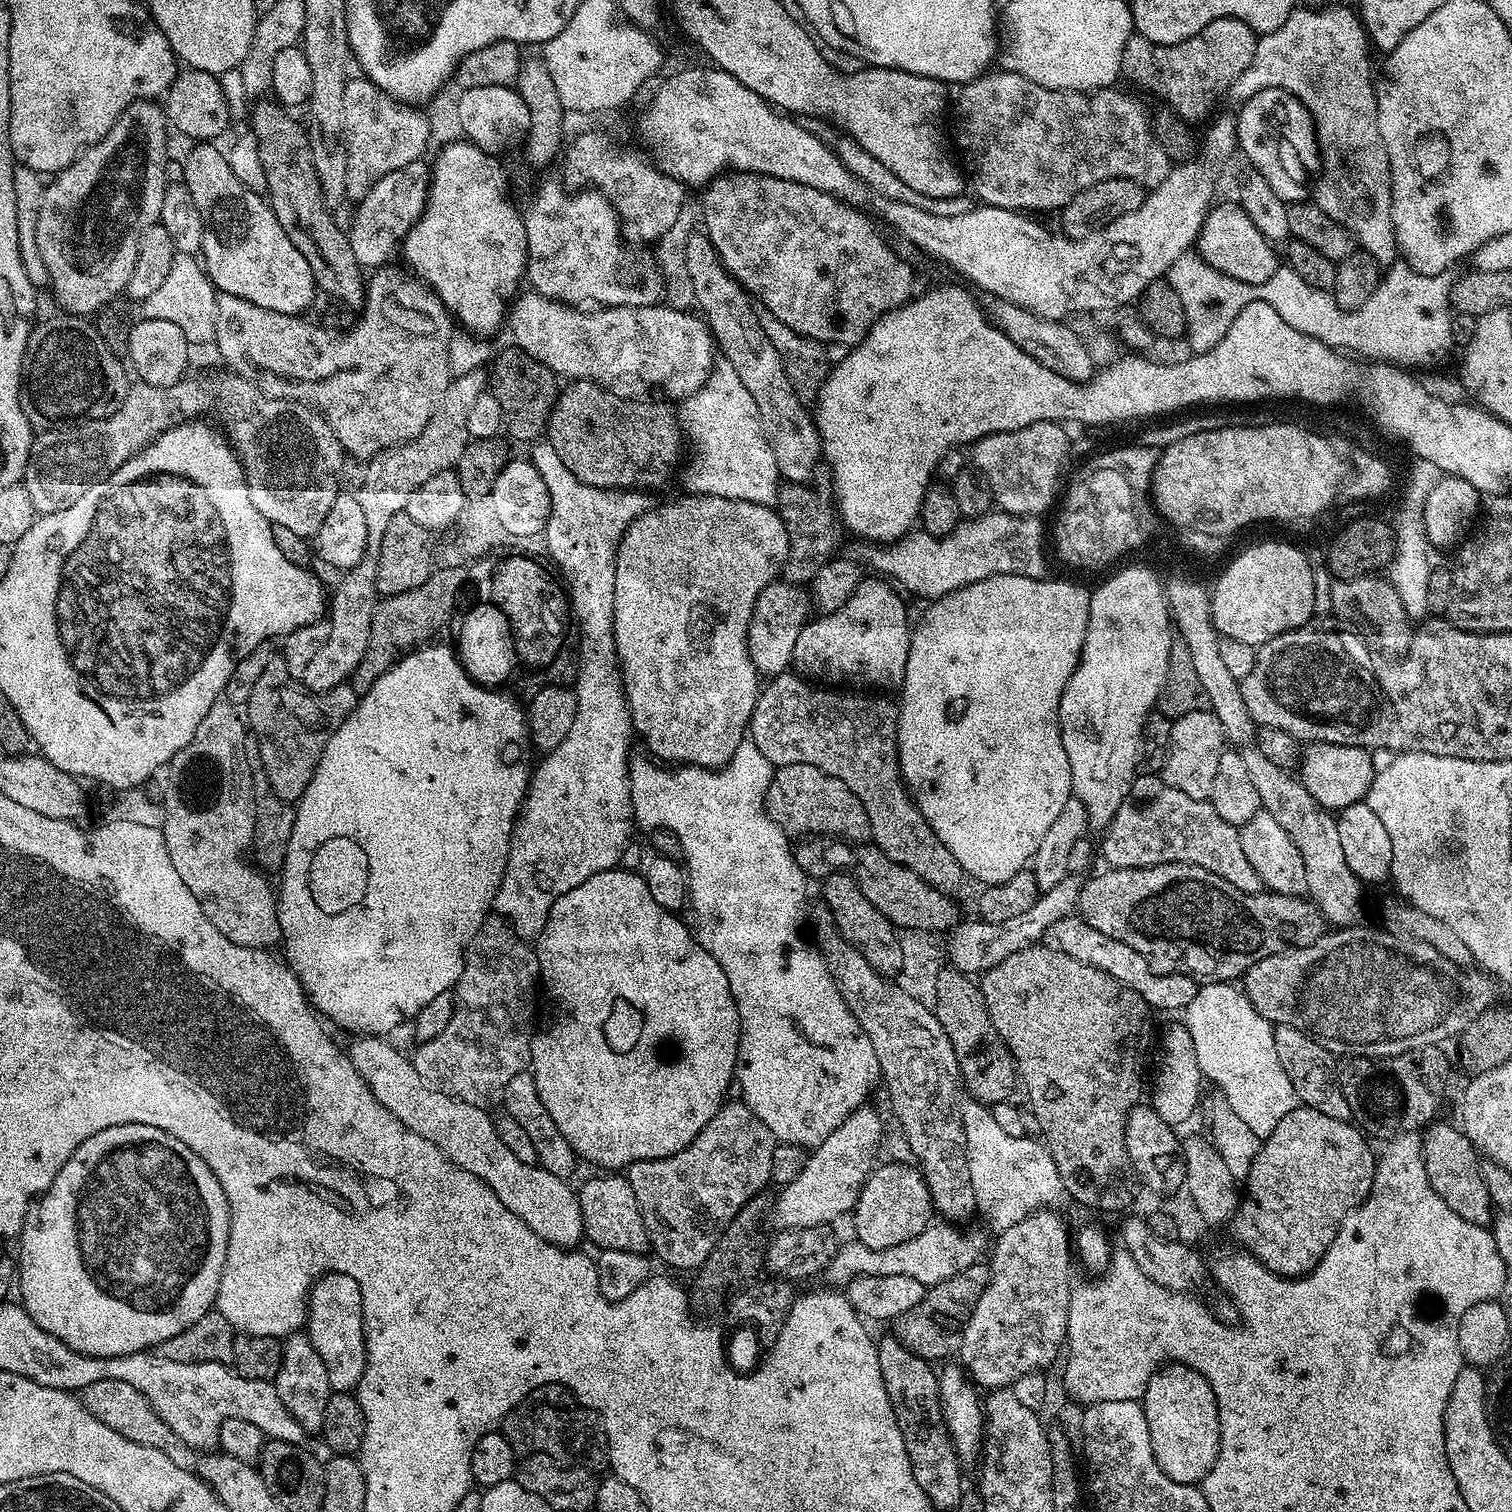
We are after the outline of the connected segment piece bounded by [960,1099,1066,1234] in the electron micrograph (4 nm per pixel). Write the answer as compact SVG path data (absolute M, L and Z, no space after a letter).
M969 1099L961 1107L960 1117L966 1134L966 1158L970 1170L970 1186L974 1186L976 1206L985 1212L993 1233L1005 1232L1010 1226L1022 1222L1022 1218L1033 1210L1043 1209L1045 1206L1056 1206L1060 1199L1065 1199L1064 1183L1058 1174L1058 1166L1054 1166L1054 1158L1039 1139L1031 1140L1027 1135L1013 1138L1006 1134L994 1122L994 1114L987 1104L980 1104L977 1100Z

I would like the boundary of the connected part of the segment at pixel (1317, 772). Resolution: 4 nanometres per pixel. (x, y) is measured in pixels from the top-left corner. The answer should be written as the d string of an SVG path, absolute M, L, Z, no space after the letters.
M1309 743L1305 748L1308 749L1305 752L1303 749L1298 760L1298 779L1321 808L1339 810L1351 804L1359 804L1367 797L1368 791L1372 788L1372 779L1377 774L1376 768L1372 765L1372 752L1369 749L1314 743Z

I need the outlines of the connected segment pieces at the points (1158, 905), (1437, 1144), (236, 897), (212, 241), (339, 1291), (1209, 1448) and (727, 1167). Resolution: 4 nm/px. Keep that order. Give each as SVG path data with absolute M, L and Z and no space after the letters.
M1166 862L1149 868L1108 868L1103 871L1097 876L1089 875L1084 880L1084 889L1080 892L1078 905L1080 919L1085 920L1090 926L1094 926L1094 930L1102 930L1102 934L1106 934L1118 942L1126 942L1126 946L1138 950L1138 954L1142 954L1142 958L1148 960L1149 966L1155 972L1179 972L1182 976L1191 976L1197 982L1236 982L1243 977L1245 970L1254 966L1254 962L1262 962L1262 958L1289 952L1291 948L1305 948L1326 935L1325 918L1316 909L1311 899L1304 896L1283 896L1267 890L1243 892L1238 890L1238 886L1230 886L1230 882L1226 882L1226 878L1222 878L1202 866L1194 866L1186 862Z
M1429 1123L1422 1136L1426 1176L1430 1178L1430 1186L1434 1186L1438 1198L1442 1198L1442 1202L1446 1202L1450 1210L1454 1210L1457 1220L1465 1220L1473 1226L1491 1225L1494 1220L1494 1205L1490 1190L1486 1190L1486 1182L1480 1173L1481 1153L1457 1125L1455 1128L1452 1124L1436 1123Z
M218 702L210 706L208 716L198 722L194 738L173 758L170 765L172 773L166 779L162 831L170 862L174 862L174 870L178 870L178 878L182 878L186 890L198 898L206 918L210 918L210 922L214 922L214 926L218 926L218 930L222 930L222 934L226 934L226 938L238 946L272 950L275 944L277 947L281 943L280 925L276 923L278 896L273 885L272 888L268 885L269 877L250 863L256 807L246 750L249 739L245 717L237 705Z
M196 142L191 147L184 160L182 183L190 190L190 198L194 198L207 228L200 252L211 287L217 293L246 298L246 302L254 302L262 310L278 310L278 314L291 316L307 313L312 299L318 296L316 279L306 258L298 254L298 246L278 226L267 199L234 178L227 155L221 149L219 152L215 143Z
M325 1272L310 1289L306 1300L308 1328L306 1335L318 1350L322 1366L330 1378L333 1392L355 1393L366 1370L366 1338L364 1337L364 1303L362 1290L352 1276L341 1272Z
M1169 1362L1159 1370L1153 1372L1150 1382L1146 1386L1144 1391L1143 1405L1144 1413L1146 1414L1146 1422L1150 1426L1150 1446L1154 1446L1154 1458L1158 1462L1158 1466L1162 1466L1162 1470L1170 1478L1174 1478L1174 1482L1178 1482L1182 1486L1196 1486L1203 1481L1204 1476L1210 1470L1210 1466L1214 1466L1216 1461L1216 1455L1220 1449L1220 1423L1218 1422L1218 1406L1216 1405L1216 1399L1214 1398L1214 1390L1210 1386L1210 1382L1206 1382L1204 1372L1198 1370L1195 1372L1195 1367L1186 1364L1177 1364L1175 1362Z
M726 1102L718 1114L702 1126L698 1138L694 1138L690 1146L678 1150L678 1154L631 1164L626 1169L630 1190L634 1190L634 1198L638 1198L638 1210L642 1210L642 1218L648 1227L648 1243L651 1251L656 1251L657 1258L672 1268L698 1270L746 1202L761 1195L764 1187L769 1187L772 1178L770 1161L774 1158L777 1143L772 1131L747 1104Z

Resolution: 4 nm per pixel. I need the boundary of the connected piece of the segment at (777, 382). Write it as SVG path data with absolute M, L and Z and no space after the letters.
M693 231L690 242L686 242L686 271L690 274L691 284L694 285L695 307L701 308L699 311L702 313L702 319L708 325L719 355L728 360L730 366L734 366L734 370L738 370L738 378L742 378L742 386L746 386L746 390L750 390L750 395L754 397L754 406L758 406L764 437L774 454L774 462L781 477L796 486L811 481L808 479L811 478L816 463L819 465L822 460L822 445L820 436L816 433L813 417L809 409L808 412L804 409L807 407L798 398L798 394L794 394L794 386L790 386L790 378L786 378L784 373L782 358L778 358L778 350L770 346L770 338L762 330L757 309L752 309L753 301L746 289L722 266L720 256L703 231Z

